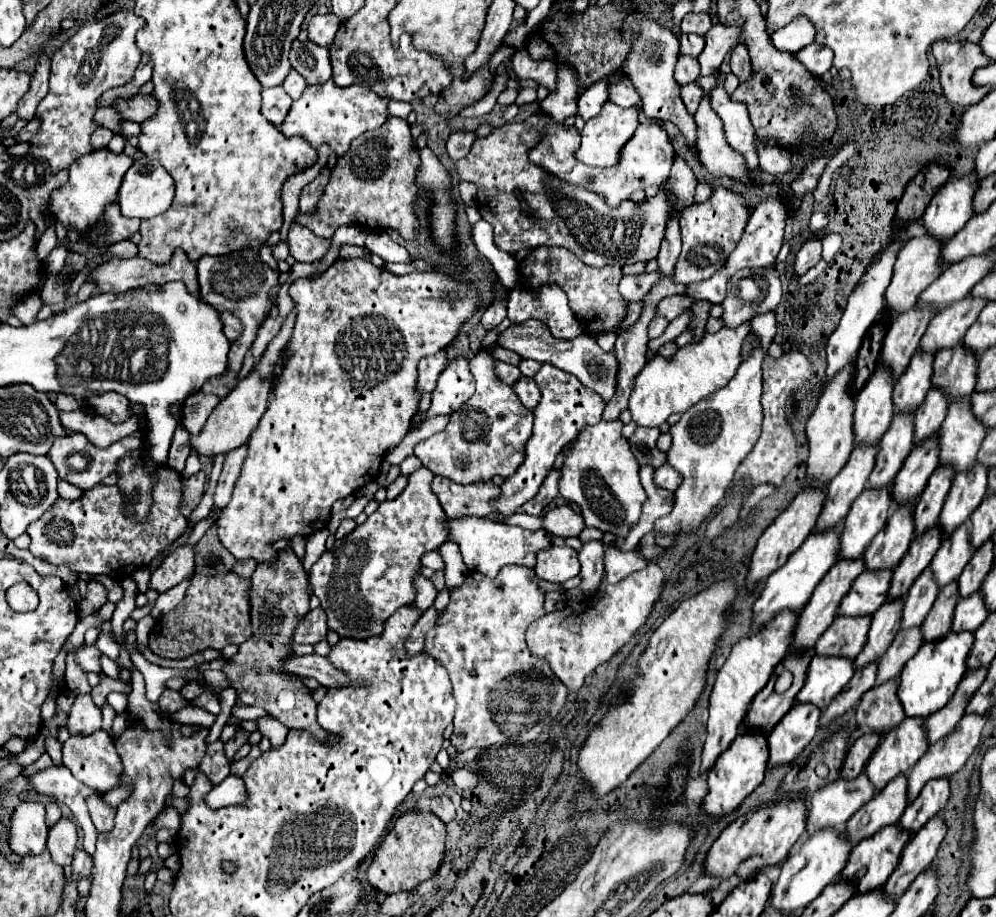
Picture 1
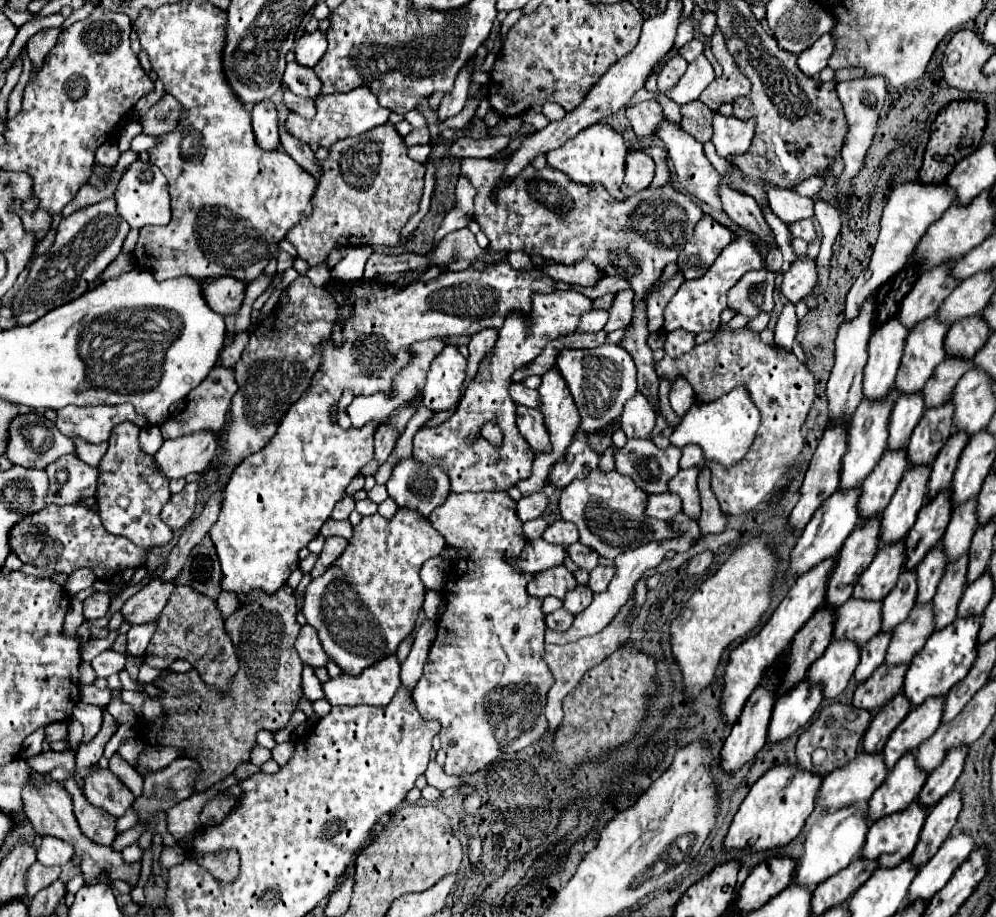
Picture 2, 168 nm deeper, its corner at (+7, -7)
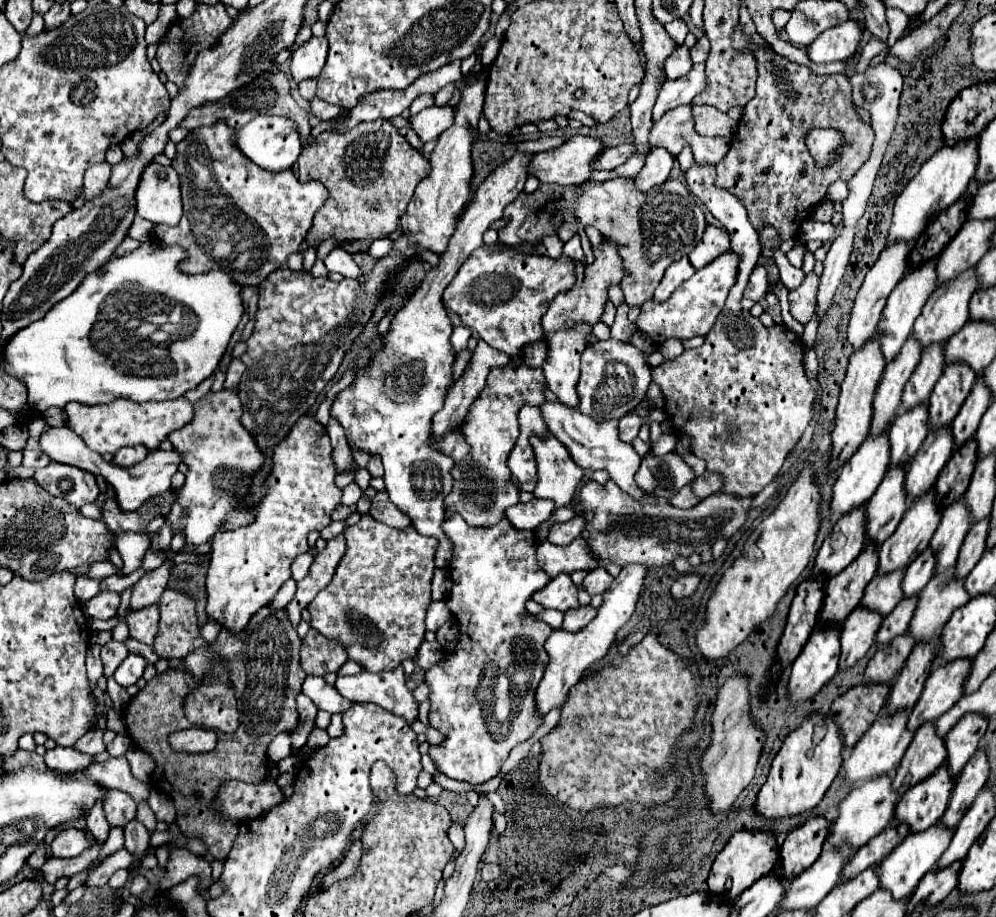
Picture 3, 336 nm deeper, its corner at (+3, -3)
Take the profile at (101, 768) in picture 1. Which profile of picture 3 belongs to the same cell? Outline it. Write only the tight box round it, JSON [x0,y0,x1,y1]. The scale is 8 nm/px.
[103,790,137,828]

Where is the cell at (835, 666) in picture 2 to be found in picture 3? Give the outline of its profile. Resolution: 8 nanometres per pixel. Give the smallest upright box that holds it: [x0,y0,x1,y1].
[841,606,881,670]

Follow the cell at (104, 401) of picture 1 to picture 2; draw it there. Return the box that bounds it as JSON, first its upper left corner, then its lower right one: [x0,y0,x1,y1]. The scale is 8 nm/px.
[95,422,171,546]

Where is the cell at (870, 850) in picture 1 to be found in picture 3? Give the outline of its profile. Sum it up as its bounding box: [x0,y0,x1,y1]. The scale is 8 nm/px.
[895,766,955,832]

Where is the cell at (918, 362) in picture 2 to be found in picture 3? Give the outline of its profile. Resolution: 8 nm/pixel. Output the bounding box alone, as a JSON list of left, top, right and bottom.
[913,270,977,348]

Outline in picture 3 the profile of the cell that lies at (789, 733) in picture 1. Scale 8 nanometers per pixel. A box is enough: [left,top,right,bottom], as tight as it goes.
[789,626,841,702]

